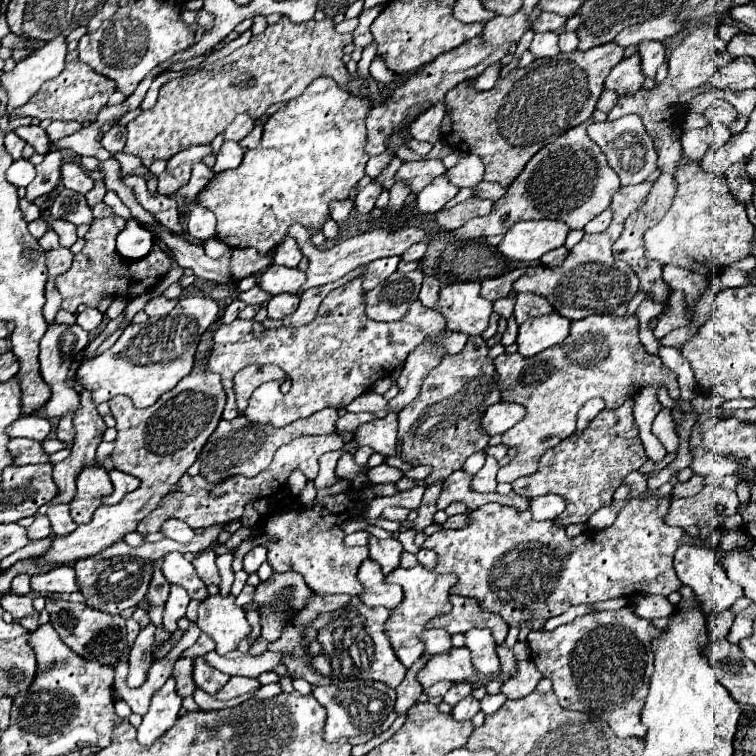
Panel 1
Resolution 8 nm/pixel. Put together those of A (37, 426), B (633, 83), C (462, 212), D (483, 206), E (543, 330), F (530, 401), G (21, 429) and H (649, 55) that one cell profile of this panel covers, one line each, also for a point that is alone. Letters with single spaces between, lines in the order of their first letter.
A G
B
C D
E
F
H

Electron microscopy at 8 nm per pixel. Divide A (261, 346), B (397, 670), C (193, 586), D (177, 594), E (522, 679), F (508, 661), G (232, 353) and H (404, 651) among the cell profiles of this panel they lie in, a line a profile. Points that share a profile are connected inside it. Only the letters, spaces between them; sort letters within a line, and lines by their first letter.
A G
B
C
D
E
F
H

